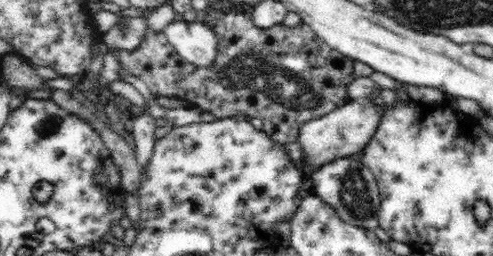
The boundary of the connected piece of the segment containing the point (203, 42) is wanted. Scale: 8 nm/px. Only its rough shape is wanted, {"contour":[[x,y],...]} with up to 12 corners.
{"contour":[[177,16],[163,31],[179,56],[209,67],[218,37],[204,22]]}

